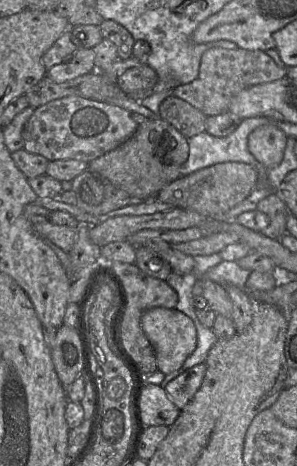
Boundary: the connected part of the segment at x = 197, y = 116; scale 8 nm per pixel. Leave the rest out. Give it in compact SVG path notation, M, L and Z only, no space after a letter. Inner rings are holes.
M174 95L160 105L158 117L173 125L186 138L205 132L207 116L200 110Z

